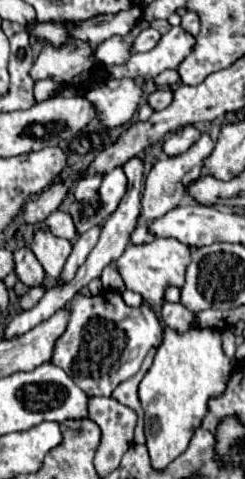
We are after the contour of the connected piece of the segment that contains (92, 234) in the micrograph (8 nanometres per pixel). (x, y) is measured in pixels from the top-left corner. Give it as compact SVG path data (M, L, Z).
M92 227L92 229L88 229L86 233L78 235L78 241L74 243L74 249L72 249L70 257L68 257L68 261L66 261L66 265L64 265L62 273L60 273L60 277L56 279L58 285L64 285L66 281L72 281L72 279L74 279L74 273L76 273L78 267L86 261L88 253L94 249L98 237L100 237L100 227Z

